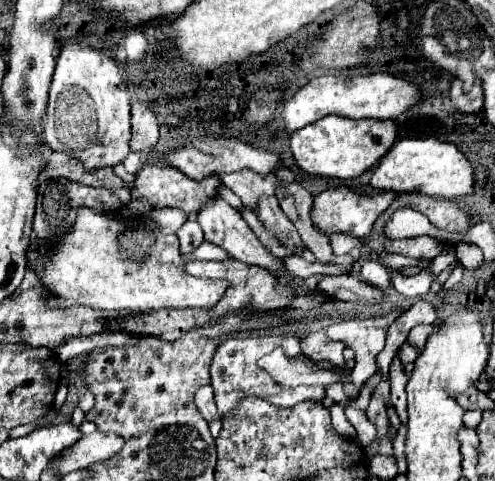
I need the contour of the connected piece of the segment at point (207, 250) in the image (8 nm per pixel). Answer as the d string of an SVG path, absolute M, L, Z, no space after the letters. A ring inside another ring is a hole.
M203 242L193 254L185 256L185 260L227 260L227 252L215 244L209 244L209 242Z

